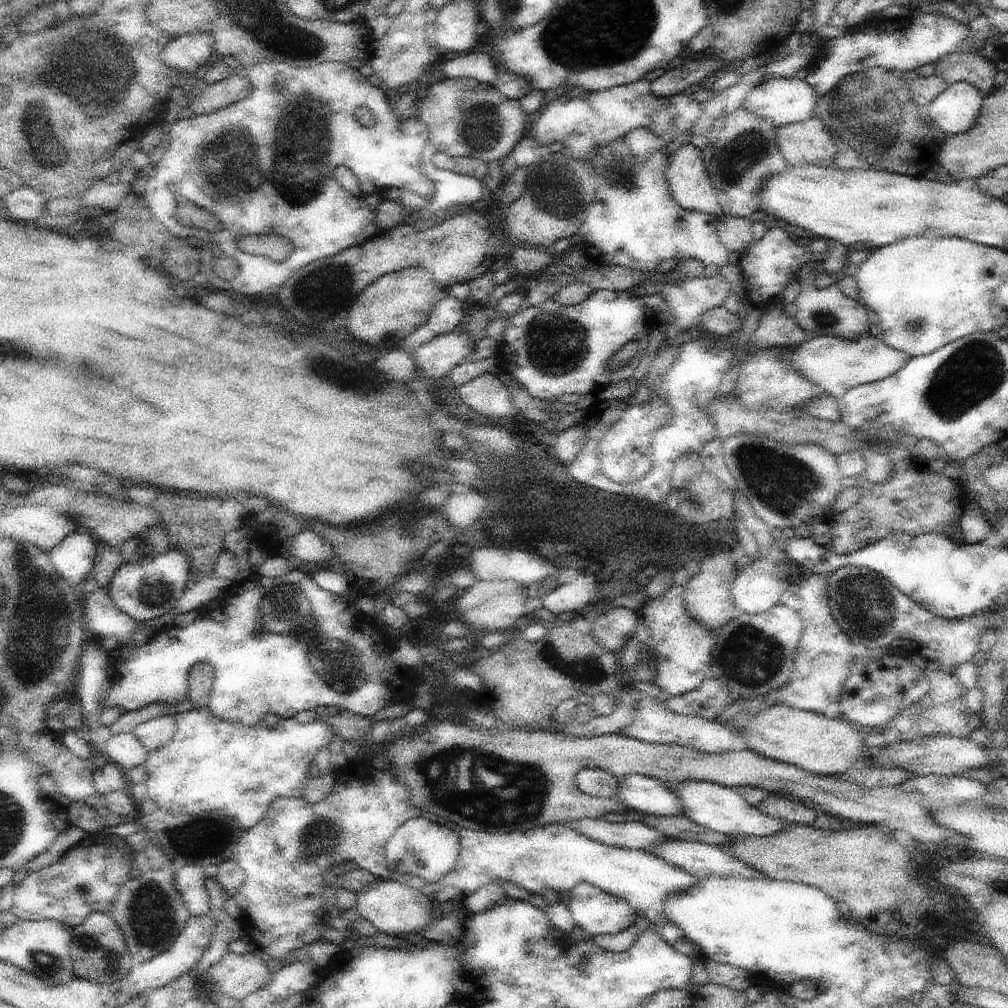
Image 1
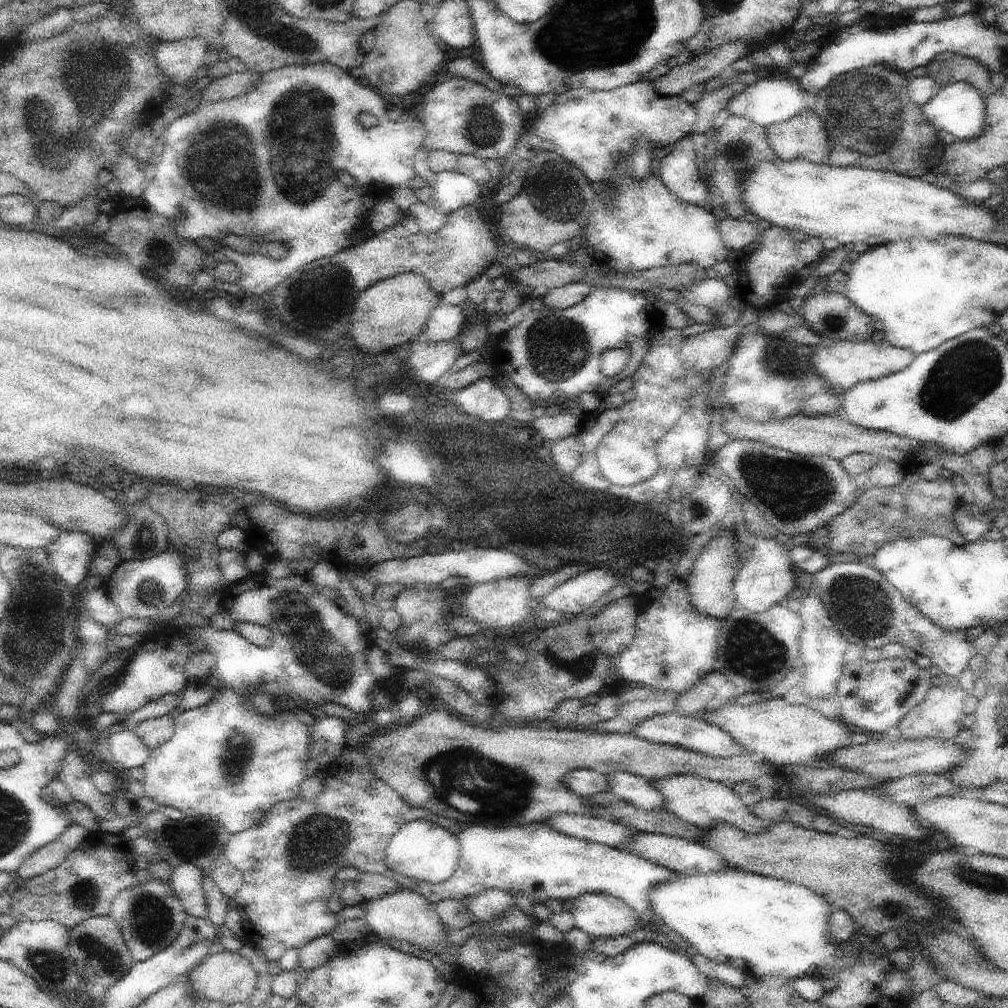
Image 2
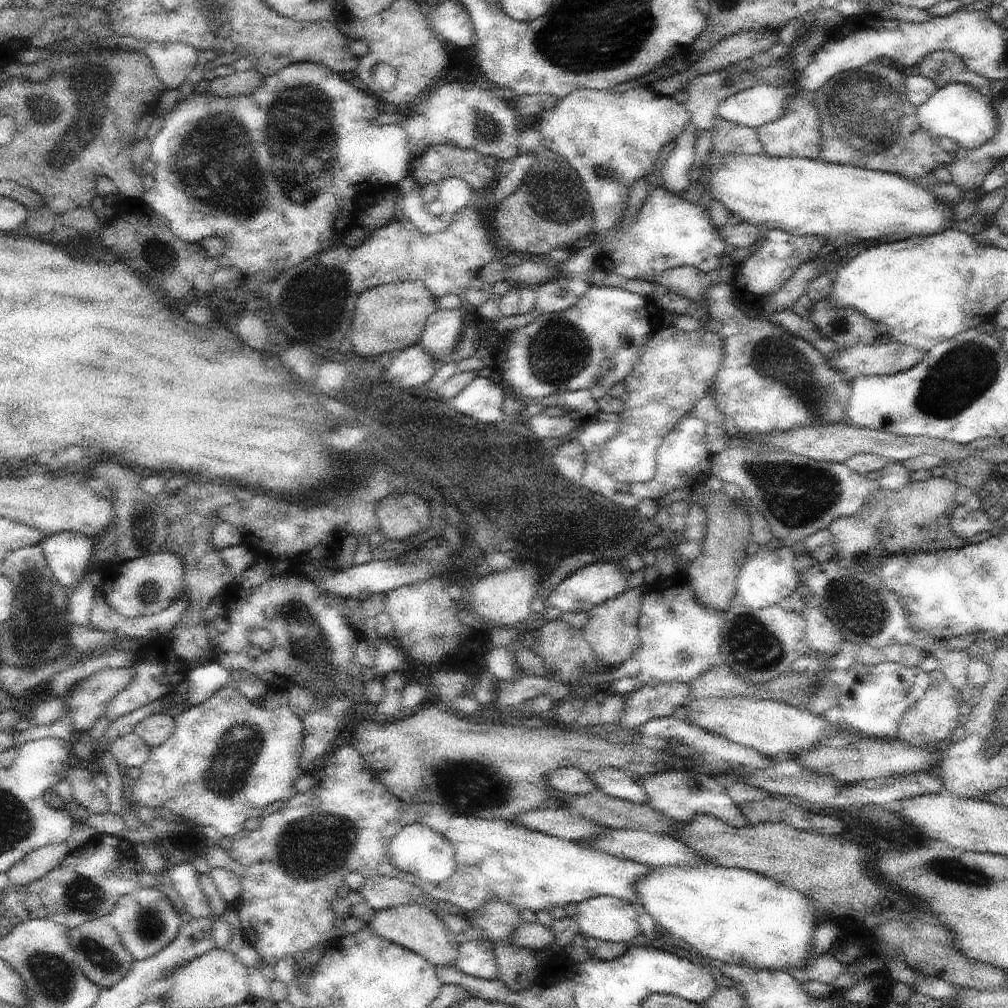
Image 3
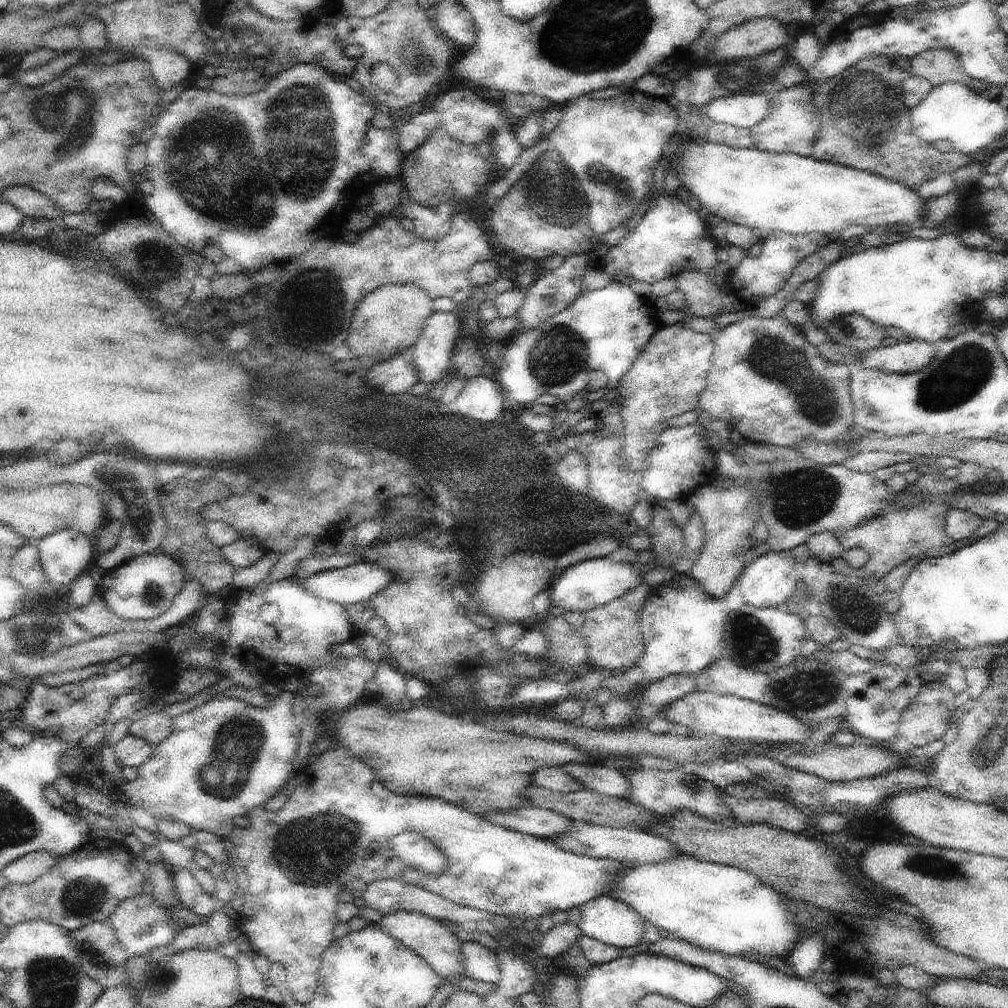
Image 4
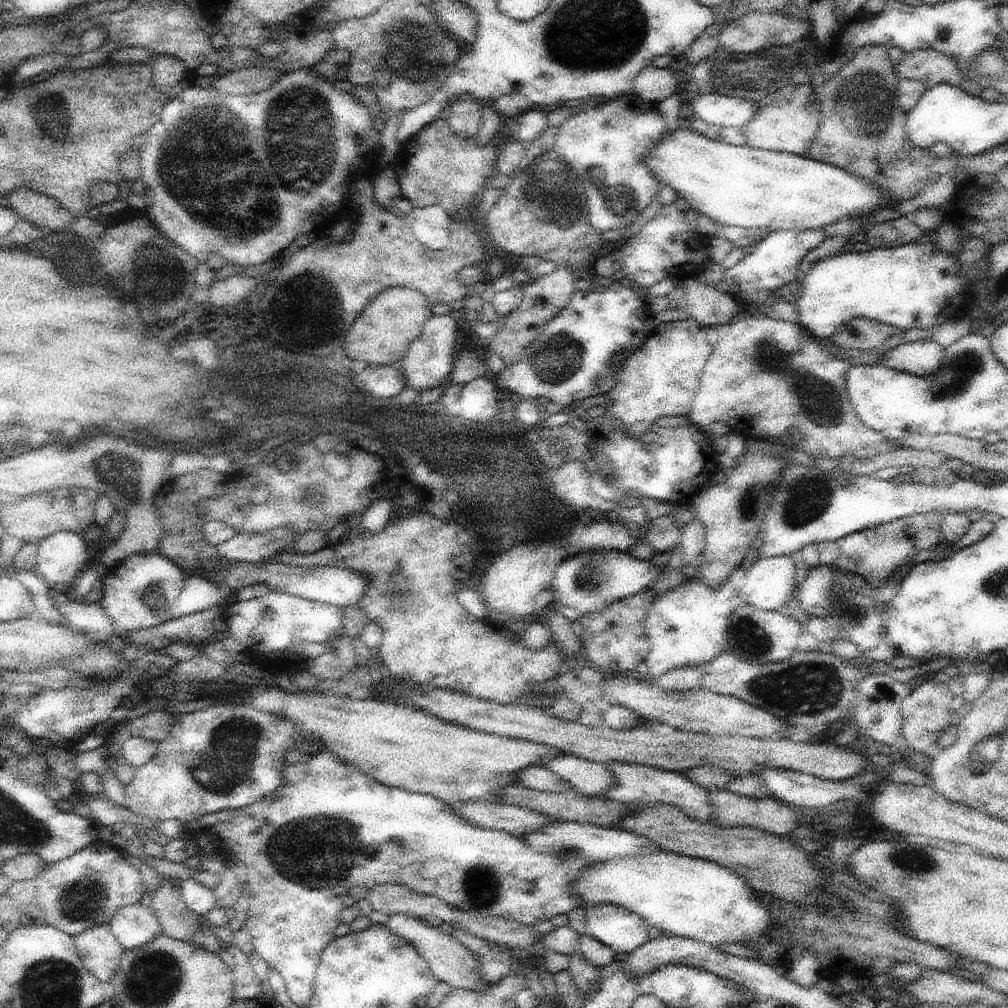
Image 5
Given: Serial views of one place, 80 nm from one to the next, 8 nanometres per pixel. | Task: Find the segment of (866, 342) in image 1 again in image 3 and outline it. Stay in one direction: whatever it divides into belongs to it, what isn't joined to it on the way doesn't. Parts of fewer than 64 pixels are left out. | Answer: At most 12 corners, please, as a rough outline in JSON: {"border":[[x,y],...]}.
{"border":[[895,341],[841,348],[826,359],[850,380],[896,375],[928,352]]}

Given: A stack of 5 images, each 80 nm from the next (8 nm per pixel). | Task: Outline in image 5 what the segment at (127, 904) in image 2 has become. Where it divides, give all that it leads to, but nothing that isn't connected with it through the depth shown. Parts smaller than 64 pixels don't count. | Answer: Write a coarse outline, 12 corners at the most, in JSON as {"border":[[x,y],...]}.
{"border":[[141,902],[118,908],[108,926],[124,951],[164,932]]}

